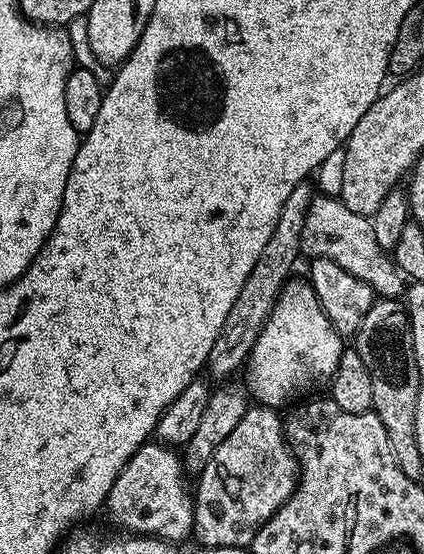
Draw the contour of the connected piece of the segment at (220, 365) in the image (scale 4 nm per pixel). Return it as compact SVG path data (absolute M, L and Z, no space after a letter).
M303 183L292 190L292 195L284 202L284 211L280 211L280 219L276 219L276 227L268 244L260 250L260 259L256 259L256 267L252 267L248 279L244 279L244 287L240 287L240 295L236 295L236 303L232 303L232 311L228 311L228 319L224 319L224 327L220 327L220 335L216 343L212 343L210 358L206 361L206 369L215 377L215 382L222 383L233 378L234 373L245 366L250 357L252 347L287 281L291 280L294 264L302 253L302 235L304 219L308 215L308 207L314 200L315 190Z

